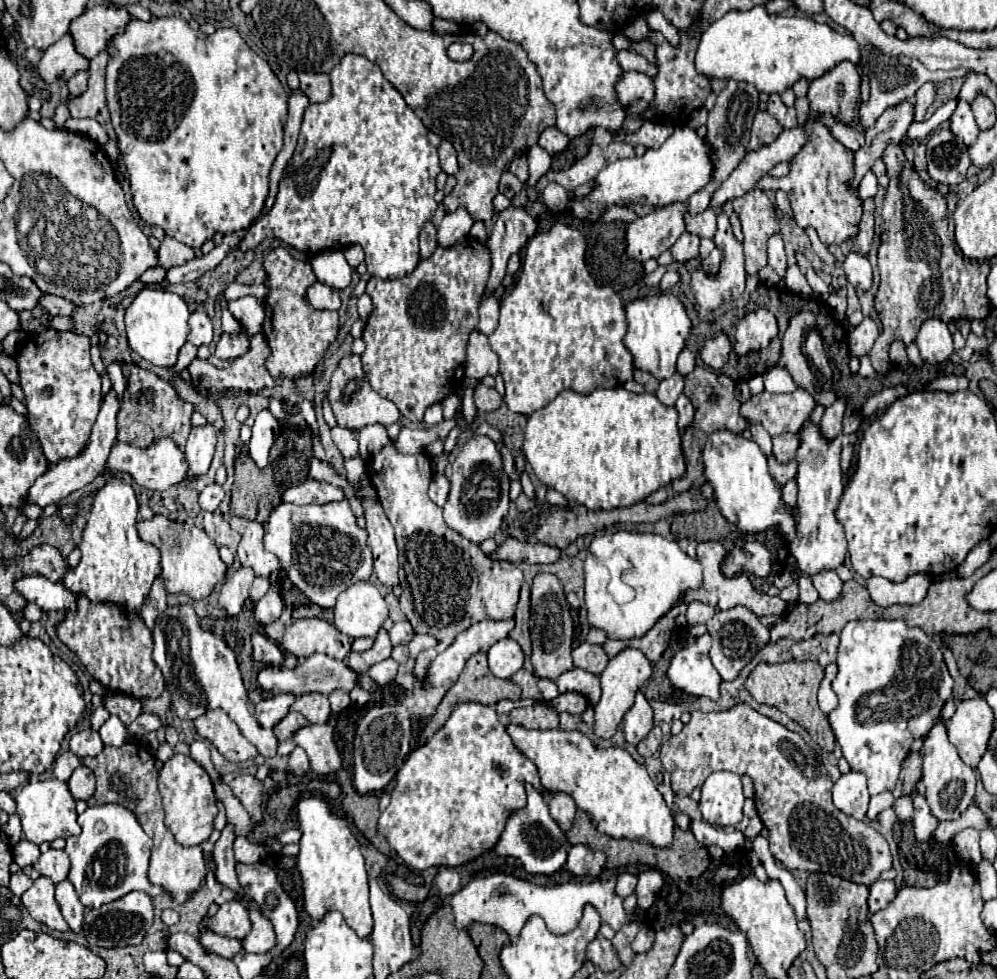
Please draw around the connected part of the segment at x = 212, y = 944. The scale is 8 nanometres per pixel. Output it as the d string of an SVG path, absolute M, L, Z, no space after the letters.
M205 927L199 933L199 943L207 951L217 953L217 955L227 957L227 959L231 959L241 949L241 941L239 939L227 939L225 935L219 935L219 933L215 933L211 929L205 929Z

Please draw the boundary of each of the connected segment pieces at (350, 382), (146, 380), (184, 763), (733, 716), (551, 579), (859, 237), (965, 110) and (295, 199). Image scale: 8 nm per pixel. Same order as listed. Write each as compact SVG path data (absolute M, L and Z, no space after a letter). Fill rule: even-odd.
M359 355L343 357L339 361L339 367L333 371L333 377L331 377L331 383L329 383L327 399L329 399L329 405L335 413L335 419L337 419L339 427L359 431L359 429L363 429L365 425L371 425L371 423L391 425L391 423L397 423L397 419L399 419L399 409L389 399L383 399L371 387L371 383L367 383L367 377L365 377L365 371L361 367L361 357Z
M125 363L123 375L127 379L127 387L117 417L117 431L119 431L117 439L135 447L147 447L155 439L171 437L177 443L177 447L183 449L187 435L191 431L193 405L185 403L167 381L163 381L161 377L157 377L147 369L141 369L139 365Z
M175 755L159 771L159 793L163 797L165 825L175 835L177 843L191 847L209 839L213 831L213 819L217 815L217 799L205 769L201 769L189 755ZM195 769L199 769L199 775Z
M739 703L727 711L693 711L691 721L683 727L679 735L669 737L661 745L659 755L663 767L671 775L671 785L675 795L685 797L695 787L701 787L703 781L715 771L733 771L747 773L755 783L755 805L763 825L769 831L769 849L777 861L783 863L785 869L803 869L809 873L831 873L847 881L871 885L879 879L881 871L891 869L891 851L885 837L875 831L865 821L855 821L853 817L841 813L831 801L831 779L825 767L819 763L817 753L803 741L803 737L795 731L789 731L781 723L767 719L747 703Z
M539 573L531 587L531 641L533 641L533 667L537 677L557 679L561 673L573 669L573 619L565 599L563 585L553 573Z
M873 199L863 201L863 217L859 221L859 233L853 235L851 239L847 239L843 245L839 245L843 253L857 251L861 255L867 255L867 251L873 243L873 209L875 209Z
M959 99L957 103L957 109L953 111L951 119L951 131L965 141L965 145L973 145L973 141L977 139L979 135L979 127L975 123L975 117L973 117L973 111L971 111L971 105L963 99Z
M347 53L343 55L343 59L331 69L329 73L331 79L331 97L325 103L317 103L317 105L309 105L305 109L303 115L303 125L301 125L301 133L299 133L299 143L297 149L291 157L291 161L287 163L287 169L283 173L283 179L279 183L279 193L277 193L277 201L273 205L273 209L263 215L253 227L251 231L245 235L245 239L239 243L241 251L253 249L257 247L263 239L267 237L275 237L285 241L287 245L307 253L307 255L315 255L319 251L325 249L347 249L349 245L361 245L365 251L365 261L367 261L367 273L373 277L381 277L381 279L401 279L405 275L409 275L417 263L419 263L419 231L425 225L425 221L429 221L437 209L437 201L435 201L435 177L441 173L441 165L439 165L439 155L437 155L437 147L429 143L427 139L427 129L421 123L421 119L407 107L407 103L403 101L401 93L383 77L381 69L371 63L367 57L363 55L355 55L355 53Z

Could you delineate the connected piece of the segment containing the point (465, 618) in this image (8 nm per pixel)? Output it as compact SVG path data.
M389 443L379 453L371 455L367 475L369 475L369 479L371 479L371 483L377 491L379 503L383 505L391 525L395 527L395 539L397 539L397 547L399 547L399 563L405 571L407 589L409 589L407 593L403 593L399 597L401 611L411 621L415 633L429 633L437 639L437 647L433 647L429 651L423 651L417 657L415 675L425 675L429 663L447 645L451 645L453 639L463 629L467 629L469 625L473 625L477 621L485 621L485 619L491 619L491 621L513 619L515 609L517 609L517 601L519 601L519 589L521 589L521 583L523 583L523 573L513 563L491 561L479 549L479 545L463 539L457 531L451 531L451 527L447 527L447 523L443 521L443 511L427 497L429 481L433 477L431 457L427 453L419 451L417 455L401 455L399 451L395 451L393 443Z

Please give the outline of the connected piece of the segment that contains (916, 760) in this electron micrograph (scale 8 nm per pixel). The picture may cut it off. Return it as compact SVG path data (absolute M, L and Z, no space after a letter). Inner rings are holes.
M909 753L907 755L907 759L903 761L903 767L901 767L899 783L893 789L895 797L901 797L903 793L909 793L911 789L915 789L915 783L921 777L921 763L923 763L923 759L921 759L919 753Z

